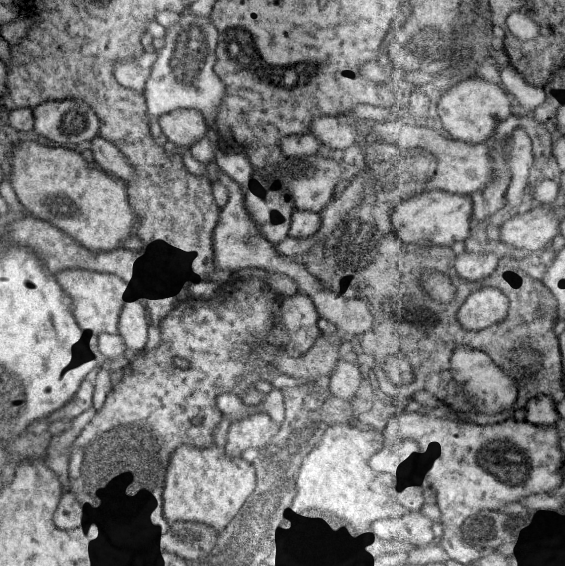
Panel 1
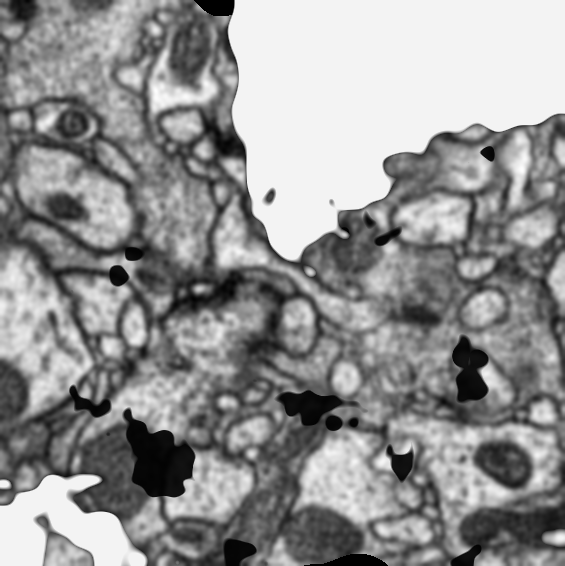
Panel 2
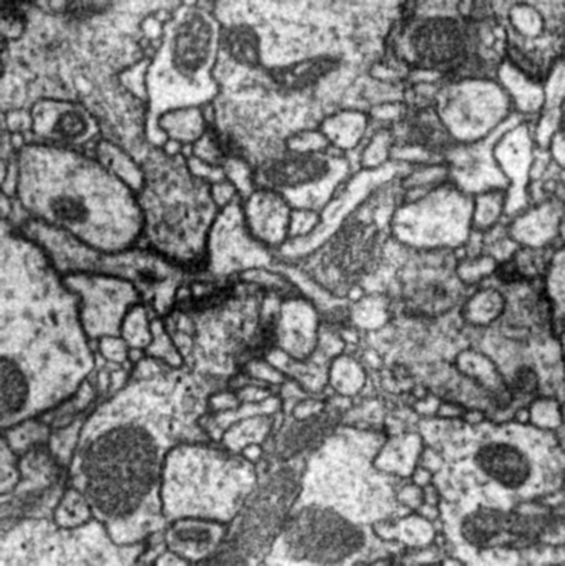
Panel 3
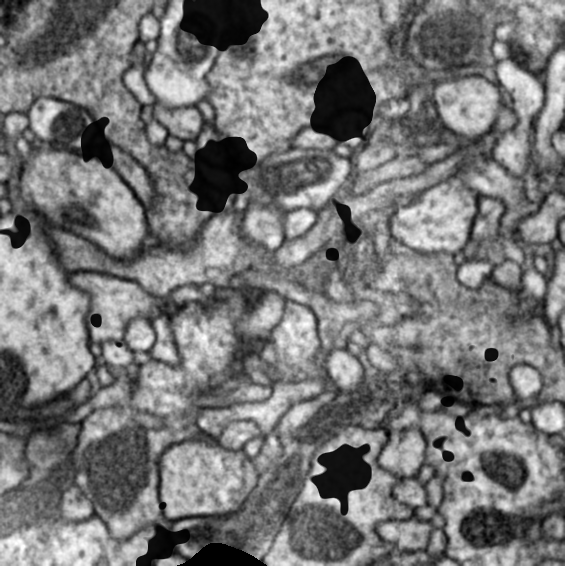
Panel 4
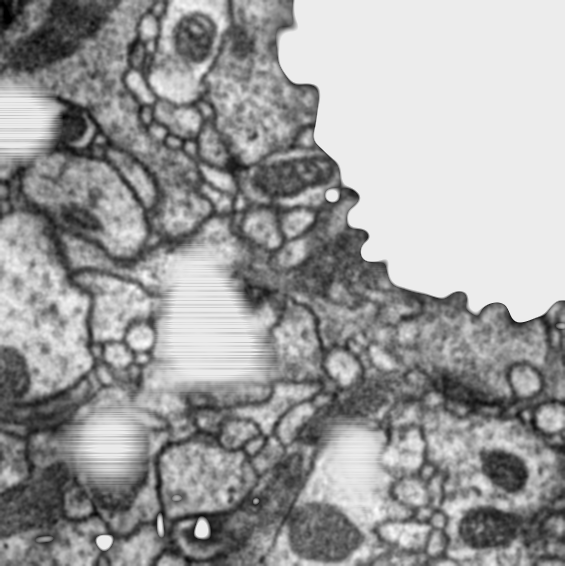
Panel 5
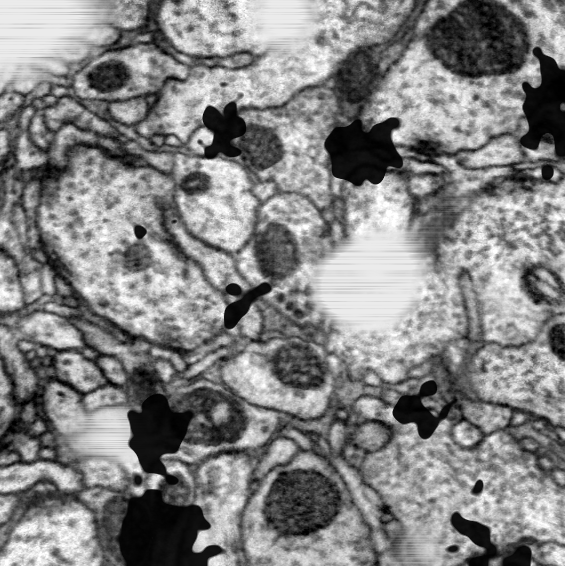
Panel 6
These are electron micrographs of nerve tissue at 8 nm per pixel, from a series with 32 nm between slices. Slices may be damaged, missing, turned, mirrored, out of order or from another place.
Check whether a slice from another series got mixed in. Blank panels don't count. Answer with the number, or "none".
6

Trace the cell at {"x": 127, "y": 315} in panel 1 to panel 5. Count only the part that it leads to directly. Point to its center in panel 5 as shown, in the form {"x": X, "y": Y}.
{"x": 142, "y": 339}

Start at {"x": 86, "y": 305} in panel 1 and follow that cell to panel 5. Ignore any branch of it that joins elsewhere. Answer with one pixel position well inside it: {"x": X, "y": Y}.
{"x": 118, "y": 305}

